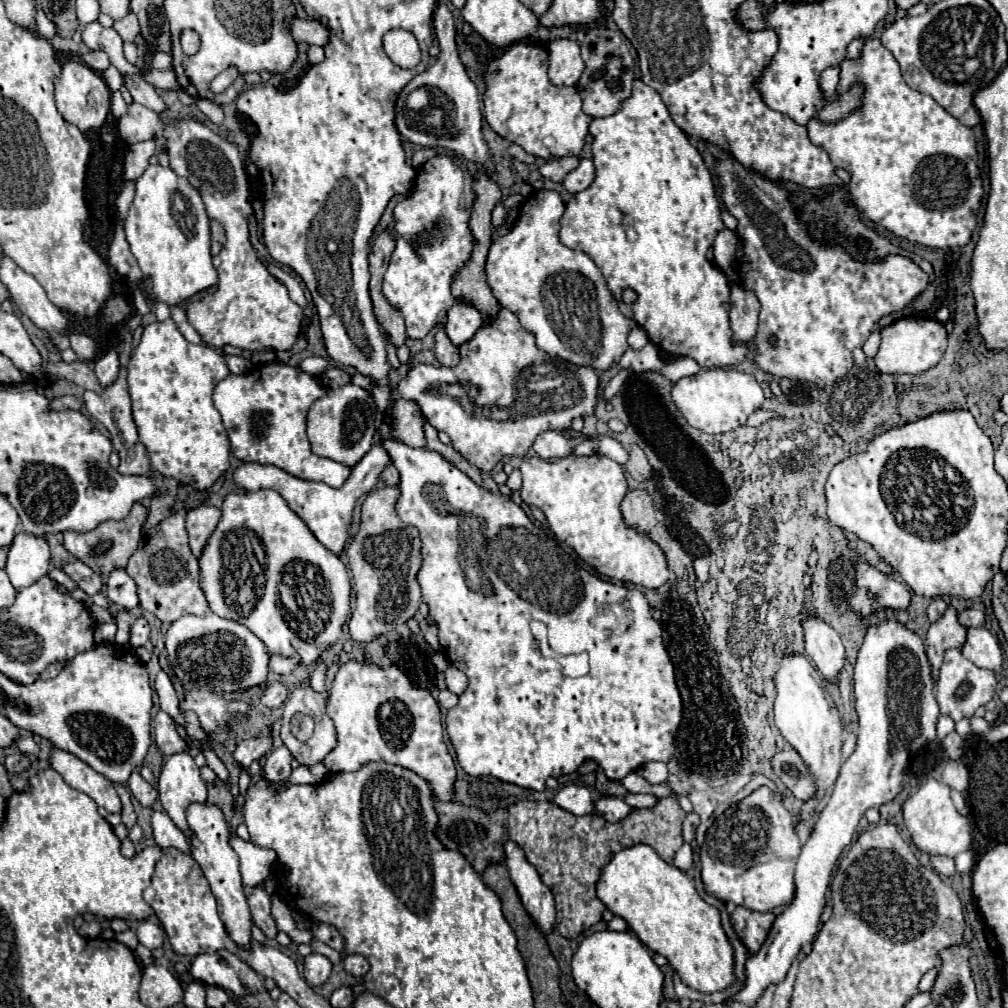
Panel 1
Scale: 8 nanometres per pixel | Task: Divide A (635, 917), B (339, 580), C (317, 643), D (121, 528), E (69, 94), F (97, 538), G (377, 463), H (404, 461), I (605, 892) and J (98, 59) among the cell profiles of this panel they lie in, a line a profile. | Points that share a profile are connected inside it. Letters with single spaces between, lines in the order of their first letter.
A I
B C
D F
E
G
H
J

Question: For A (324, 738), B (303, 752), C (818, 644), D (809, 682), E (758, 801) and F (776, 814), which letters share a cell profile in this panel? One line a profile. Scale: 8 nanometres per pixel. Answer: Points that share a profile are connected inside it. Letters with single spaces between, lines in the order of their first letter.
A B
C
D
E F

